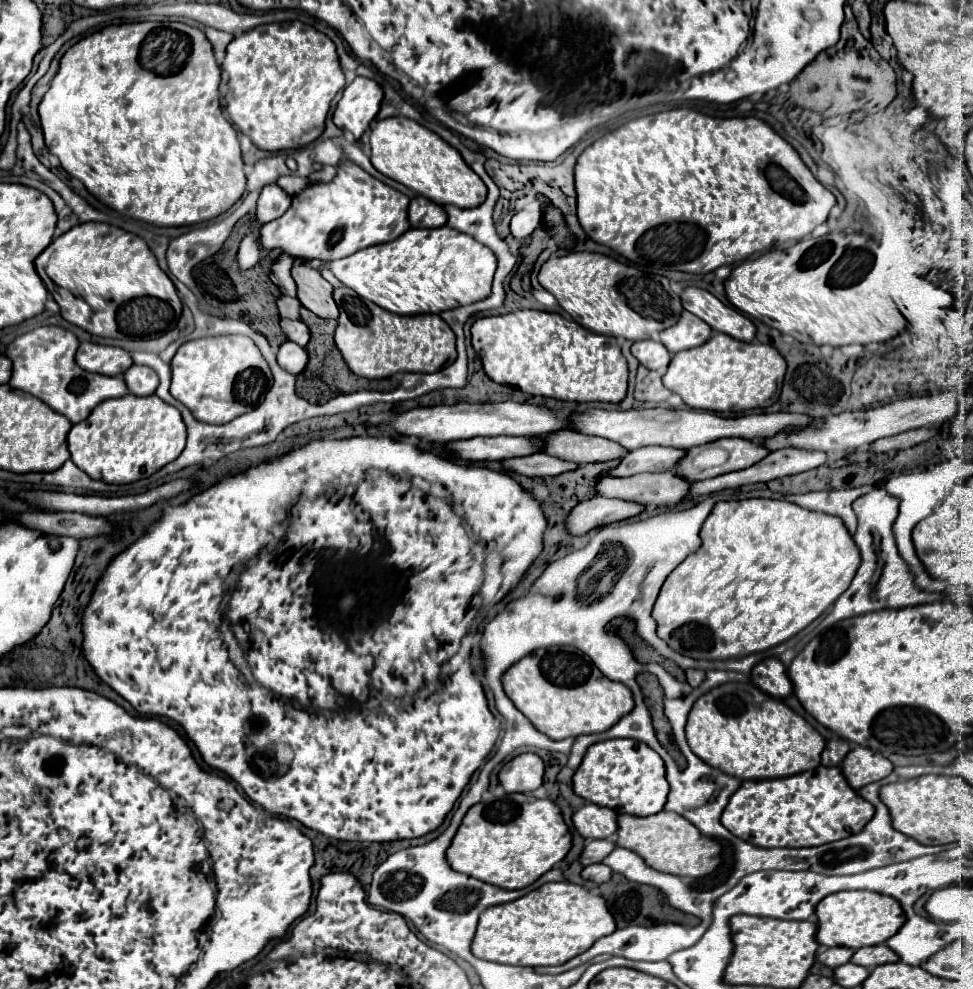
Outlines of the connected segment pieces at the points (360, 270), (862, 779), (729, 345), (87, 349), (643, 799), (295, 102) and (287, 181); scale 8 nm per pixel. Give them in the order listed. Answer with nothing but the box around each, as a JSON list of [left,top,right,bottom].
[[328,226,498,314],[842,746,892,790],[662,334,786,412],[76,342,134,376],[572,738,668,816],[222,20,346,152],[278,176,308,192]]

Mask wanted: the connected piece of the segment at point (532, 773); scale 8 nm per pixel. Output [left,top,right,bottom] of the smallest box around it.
[498,754,544,792]

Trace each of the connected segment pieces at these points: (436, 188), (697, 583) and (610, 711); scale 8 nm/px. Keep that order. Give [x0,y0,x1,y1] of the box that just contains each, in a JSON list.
[[370,116,488,208],[654,498,862,660],[502,646,634,740]]

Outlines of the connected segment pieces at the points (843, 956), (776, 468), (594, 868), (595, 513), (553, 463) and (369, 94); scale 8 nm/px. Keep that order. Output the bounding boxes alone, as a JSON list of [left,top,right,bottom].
[[816,946,854,968],[688,448,826,498],[582,864,612,884],[566,496,644,536],[502,452,578,476],[334,76,384,140]]

